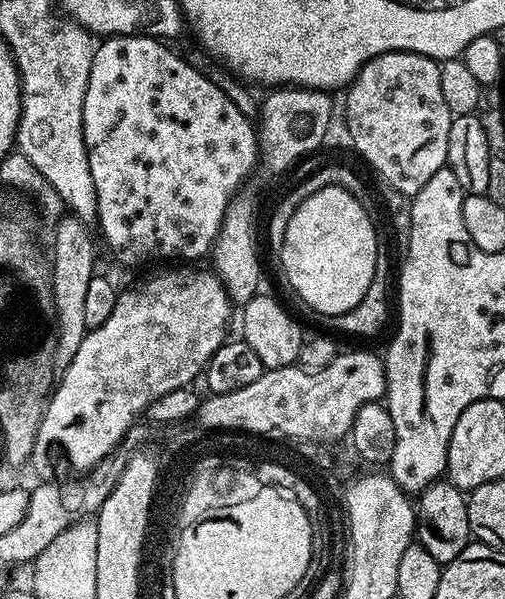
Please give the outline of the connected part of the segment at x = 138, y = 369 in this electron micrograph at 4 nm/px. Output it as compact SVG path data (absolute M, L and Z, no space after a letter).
M170 267L167 273L158 273L155 277L150 277L147 281L142 281L139 285L134 285L131 289L122 289L116 299L116 307L112 311L112 315L108 315L107 321L100 327L89 330L86 337L80 343L80 351L76 351L76 355L72 359L72 363L67 369L61 370L60 384L51 392L50 399L46 403L46 411L42 415L42 422L36 431L36 443L34 444L33 456L37 457L55 457L56 460L66 460L74 469L82 469L78 471L89 471L94 466L99 465L101 461L107 460L111 456L110 453L124 438L129 434L130 430L135 428L136 421L134 417L142 417L146 408L149 407L156 399L160 399L164 395L168 395L168 391L173 389L187 388L191 383L203 374L206 364L212 359L212 355L227 340L226 324L230 321L230 308L232 302L230 294L226 292L226 288L222 285L222 280L212 271L198 269L202 267Z

